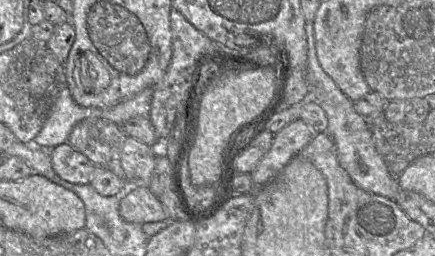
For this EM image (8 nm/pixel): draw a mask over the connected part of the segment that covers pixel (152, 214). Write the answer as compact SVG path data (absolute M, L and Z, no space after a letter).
M145 187L124 189L119 213L125 221L140 225L168 219L160 199Z

